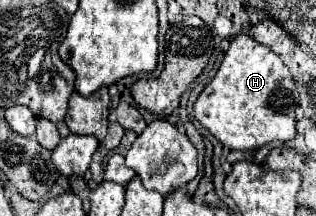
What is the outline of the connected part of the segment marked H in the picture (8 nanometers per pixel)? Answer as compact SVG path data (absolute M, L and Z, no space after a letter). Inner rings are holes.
M239 33L221 61L217 75L205 85L195 101L195 119L229 149L253 151L271 141L295 137L295 107L299 95L295 81L283 61L267 45Z

